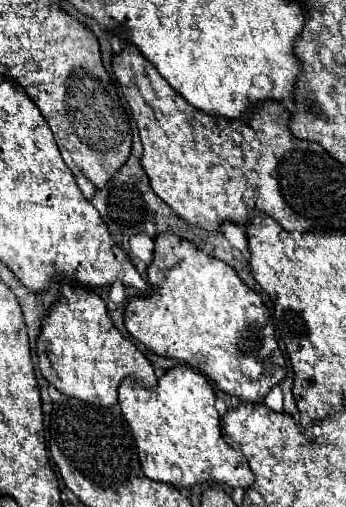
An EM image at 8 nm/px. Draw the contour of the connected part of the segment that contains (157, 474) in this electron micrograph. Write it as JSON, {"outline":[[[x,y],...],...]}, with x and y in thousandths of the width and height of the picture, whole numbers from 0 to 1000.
{"outline":[[[543,720],[486,728],[445,767],[422,767],[393,755],[387,744],[353,748],[341,799],[393,866],[410,929],[434,945],[532,964],[566,953],[636,953],[671,964],[717,964],[734,953],[711,901],[676,890],[642,862],[618,787],[624,779],[595,744],[555,732]]]}

